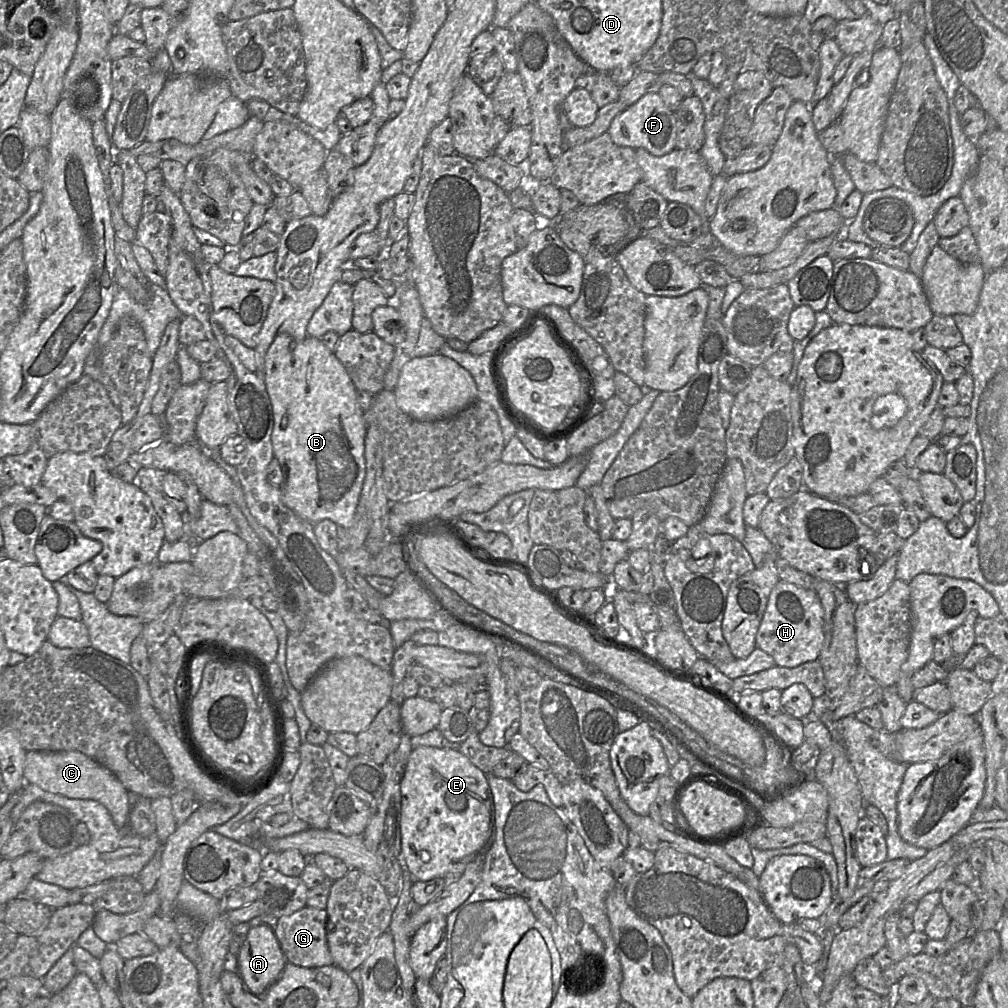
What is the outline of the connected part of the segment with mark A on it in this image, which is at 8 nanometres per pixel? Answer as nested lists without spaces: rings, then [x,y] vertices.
[[[259,919],[249,922],[251,927],[237,955],[237,973],[250,993],[262,996],[288,962],[274,931]]]

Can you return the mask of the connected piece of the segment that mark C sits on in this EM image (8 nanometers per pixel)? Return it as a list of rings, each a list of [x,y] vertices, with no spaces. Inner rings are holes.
[[[79,751],[26,752],[24,765],[26,782],[36,784],[45,791],[74,799],[92,799],[103,804],[118,828],[128,824],[130,804],[128,790],[107,767]]]

